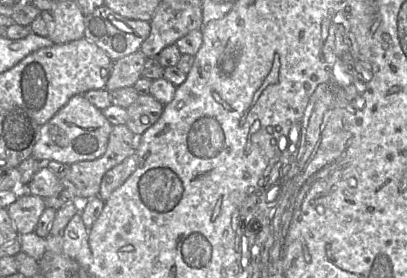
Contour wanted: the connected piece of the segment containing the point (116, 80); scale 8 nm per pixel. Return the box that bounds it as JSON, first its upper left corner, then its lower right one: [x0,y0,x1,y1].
[105,51,146,91]

